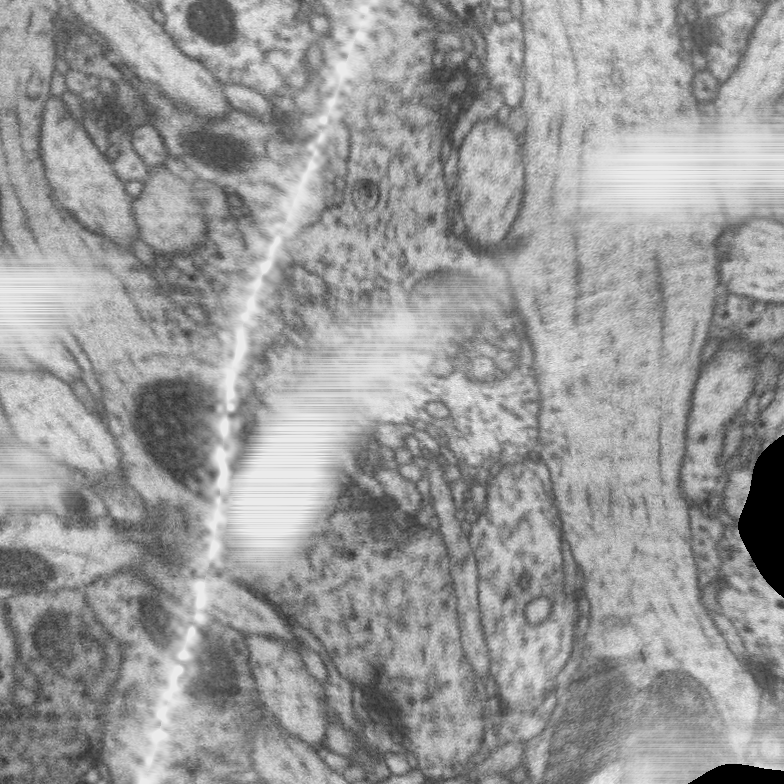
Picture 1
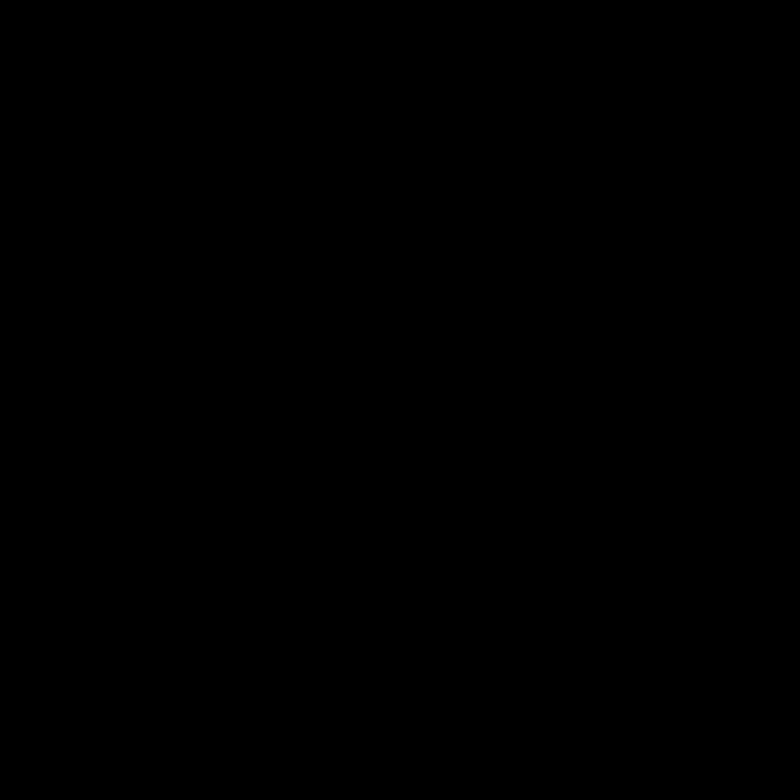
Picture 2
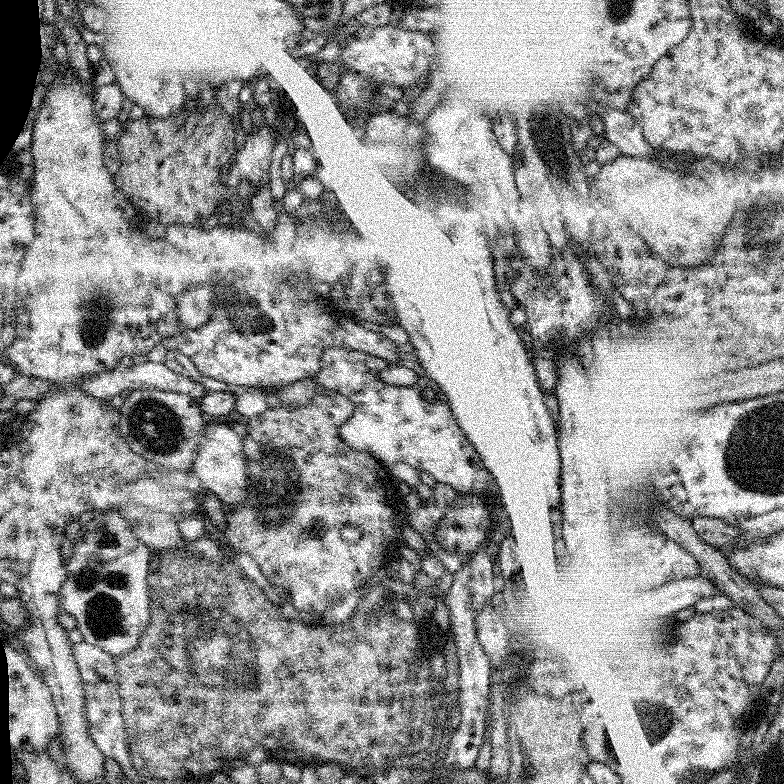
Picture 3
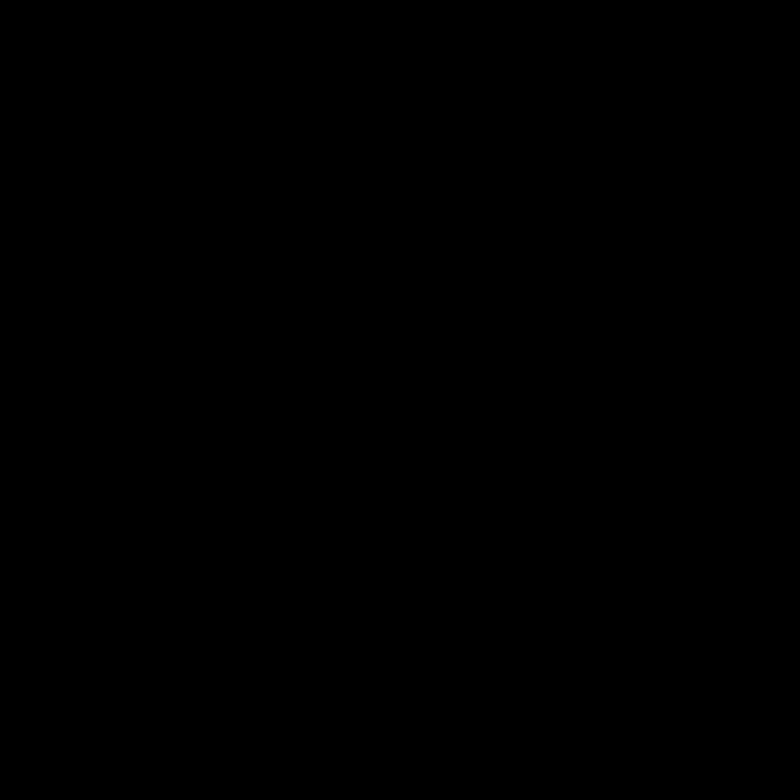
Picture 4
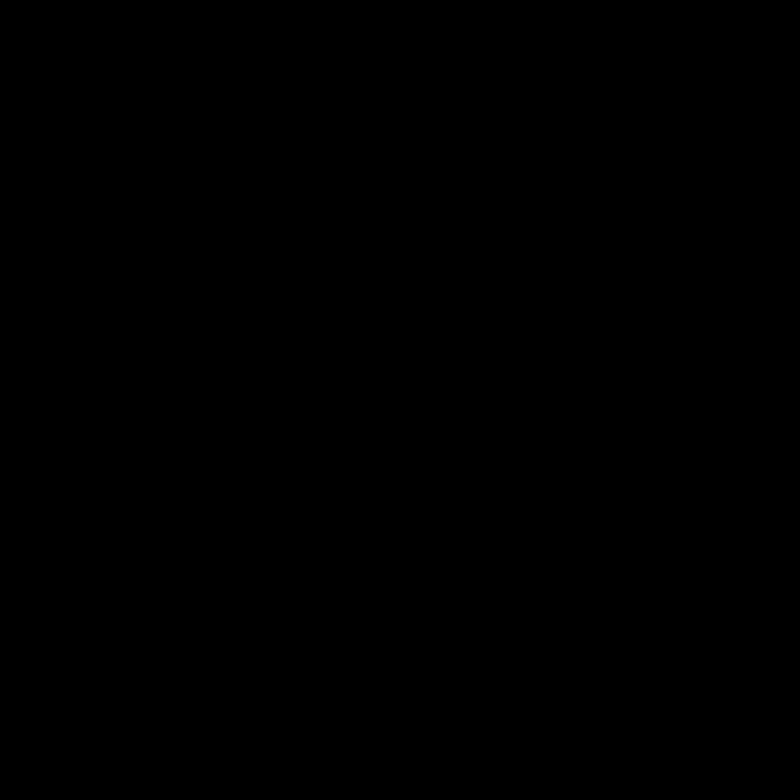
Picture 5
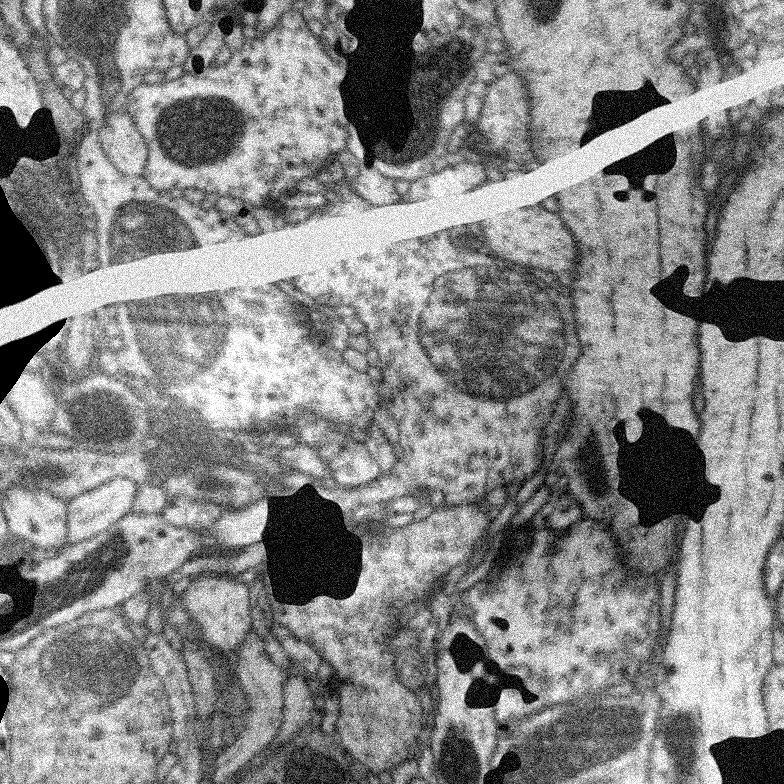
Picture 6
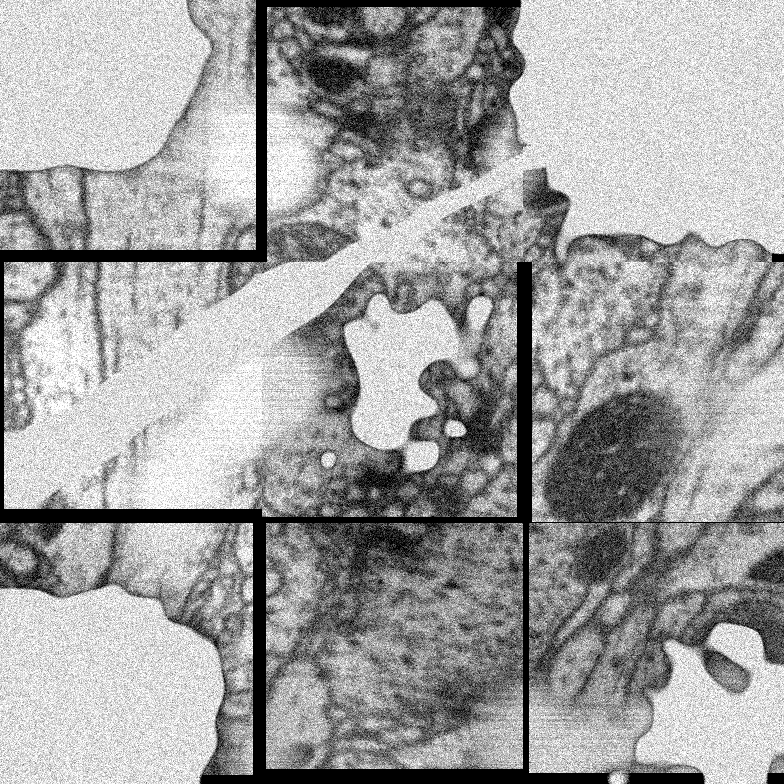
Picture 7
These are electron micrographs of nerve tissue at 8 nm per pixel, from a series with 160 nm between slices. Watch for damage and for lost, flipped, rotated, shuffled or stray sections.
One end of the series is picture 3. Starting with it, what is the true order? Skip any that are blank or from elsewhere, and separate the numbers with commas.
3, 6, 7, 1

